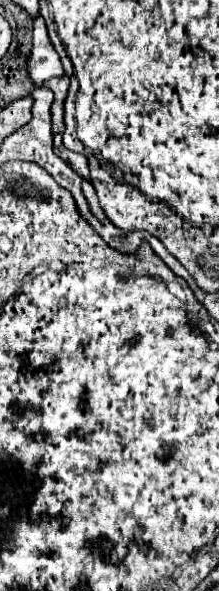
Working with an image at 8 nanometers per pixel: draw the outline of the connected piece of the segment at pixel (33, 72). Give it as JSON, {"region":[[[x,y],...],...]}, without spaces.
{"region":[[[42,16],[34,20],[34,46],[28,60],[28,74],[36,88],[54,76],[58,78],[64,76],[60,56],[56,54],[54,46],[48,40],[48,32],[46,32]]]}

